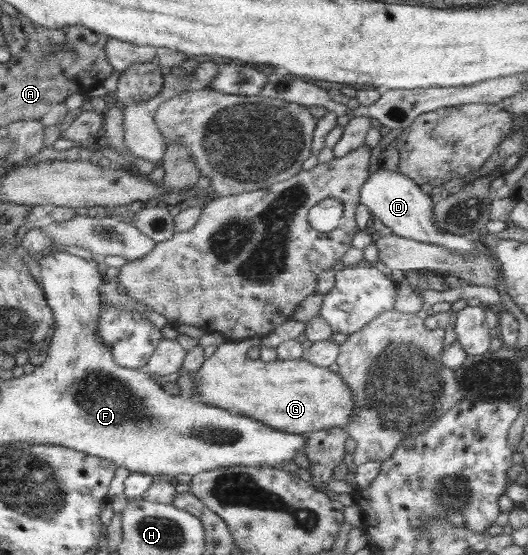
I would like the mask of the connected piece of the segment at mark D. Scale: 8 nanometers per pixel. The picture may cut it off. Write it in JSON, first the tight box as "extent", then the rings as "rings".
{"extent":[359,169,479,254],"rings":[[[375,169],[365,179],[359,193],[360,205],[363,205],[374,219],[378,219],[393,234],[423,243],[443,246],[447,250],[459,252],[459,254],[467,254],[467,252],[471,252],[471,250],[475,250],[479,246],[479,244],[467,241],[461,235],[453,235],[453,233],[438,229],[431,220],[432,203],[429,195],[425,195],[413,180],[395,170]]]}

